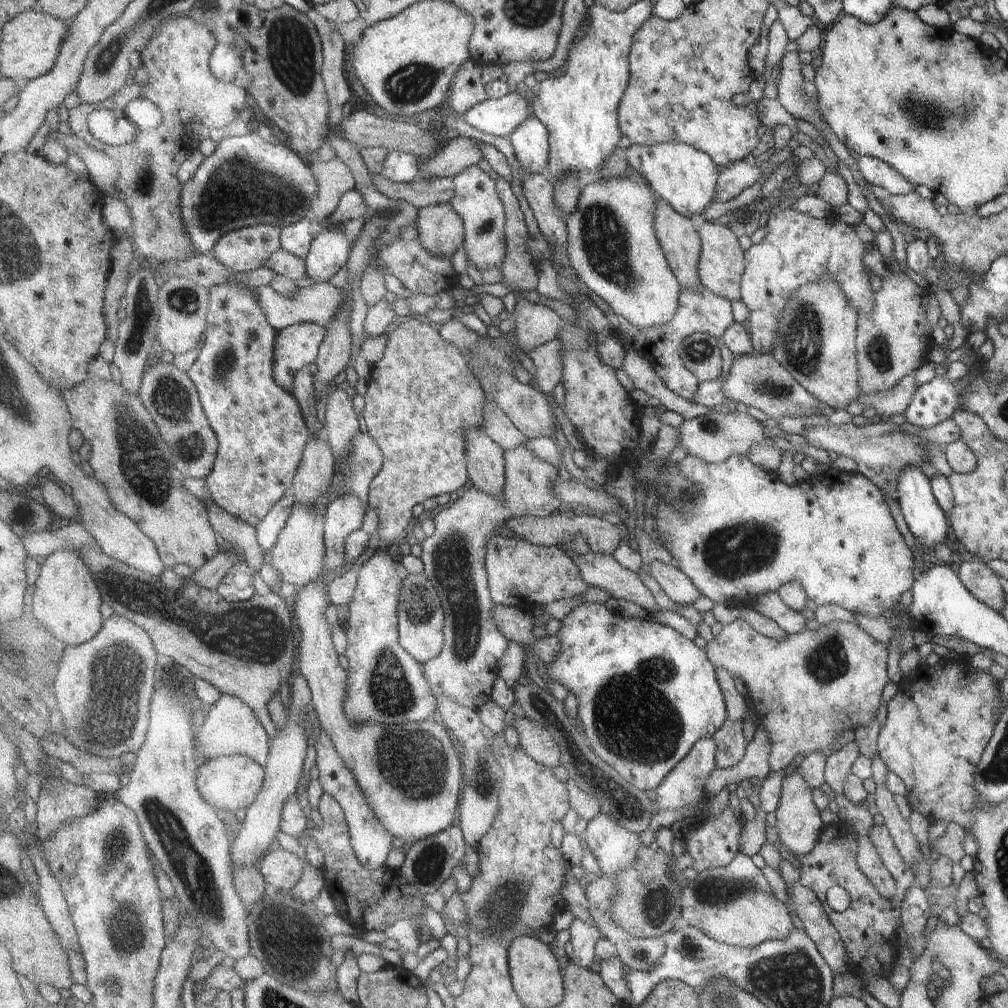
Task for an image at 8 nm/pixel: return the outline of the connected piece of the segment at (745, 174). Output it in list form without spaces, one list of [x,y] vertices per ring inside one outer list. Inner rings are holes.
[[[744,161],[720,168],[716,177],[716,192],[713,192],[713,199],[710,202],[727,202],[759,179],[760,171],[751,163]]]

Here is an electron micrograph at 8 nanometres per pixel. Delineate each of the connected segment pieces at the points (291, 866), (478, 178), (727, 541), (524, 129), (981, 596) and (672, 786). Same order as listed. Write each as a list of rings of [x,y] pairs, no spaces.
[[[278,848],[265,856],[260,865],[263,879],[272,892],[292,893],[299,880],[303,878],[303,862],[284,848]]]
[[[474,165],[457,174],[452,182],[456,188],[456,195],[450,204],[464,221],[464,248],[468,260],[476,265],[479,272],[493,266],[504,268],[505,256],[507,256],[507,237],[505,236],[507,215],[500,192],[497,192],[496,181],[491,180],[487,172],[483,172],[479,166]]]
[[[738,455],[729,456],[728,460],[723,460],[721,463],[705,463],[701,462],[699,458],[688,456],[675,468],[683,472],[685,478],[689,478],[689,482],[697,490],[691,496],[691,504],[687,508],[683,508],[681,512],[677,512],[669,506],[663,506],[663,504],[661,504],[661,508],[655,505],[651,516],[638,516],[637,521],[641,522],[649,533],[651,529],[652,532],[663,534],[663,538],[667,540],[667,546],[669,546],[668,552],[672,555],[674,563],[689,576],[689,581],[693,584],[693,587],[697,588],[697,591],[708,598],[713,605],[723,604],[733,609],[741,608],[741,606],[746,608],[758,595],[765,594],[765,592],[776,592],[777,588],[783,584],[797,582],[801,586],[801,590],[805,592],[810,605],[833,604],[847,610],[849,613],[857,612],[857,614],[865,614],[869,618],[877,618],[877,616],[881,616],[883,610],[892,608],[899,602],[900,596],[905,590],[911,589],[916,574],[912,551],[897,531],[893,518],[891,518],[887,506],[885,506],[881,492],[867,478],[863,478],[861,474],[839,472],[837,469],[829,467],[826,471],[809,475],[804,482],[796,483],[795,486],[787,486],[779,480],[775,473],[765,472],[765,470],[753,466],[745,456]]]
[[[534,115],[508,137],[525,174],[541,174],[549,165],[551,145],[547,126]]]
[[[974,559],[972,562],[963,562],[955,568],[957,579],[963,587],[979,602],[995,610],[1001,615],[1005,606],[1003,590],[999,585],[999,578],[985,566],[983,561]]]
[[[701,738],[693,744],[688,756],[669,774],[668,779],[655,789],[659,810],[681,810],[697,806],[705,796],[705,780],[713,772],[716,742]]]

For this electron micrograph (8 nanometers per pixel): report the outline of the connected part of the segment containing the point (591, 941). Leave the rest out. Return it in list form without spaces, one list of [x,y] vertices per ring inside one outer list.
[[[575,919],[572,922],[569,930],[570,942],[574,949],[570,962],[575,962],[581,968],[591,969],[595,960],[597,942],[602,939],[602,934],[597,929],[583,920]]]

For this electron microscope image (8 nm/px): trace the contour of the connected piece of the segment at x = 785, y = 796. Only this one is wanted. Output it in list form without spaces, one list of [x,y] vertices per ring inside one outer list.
[[[790,770],[787,772],[780,783],[779,801],[774,811],[774,827],[781,845],[788,850],[789,854],[799,858],[799,856],[805,856],[805,854],[811,852],[813,844],[817,841],[825,825],[821,823],[819,812],[811,802],[810,788],[801,774]]]

